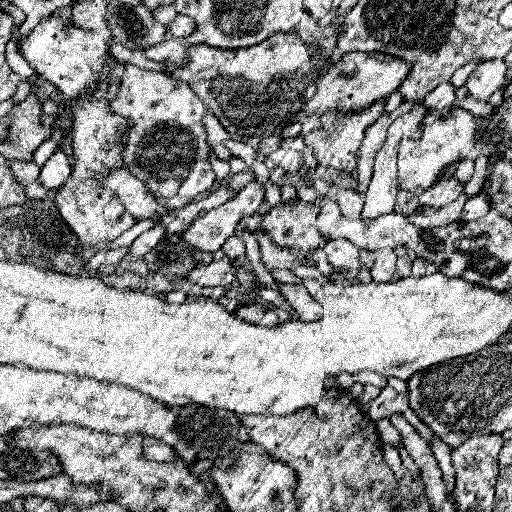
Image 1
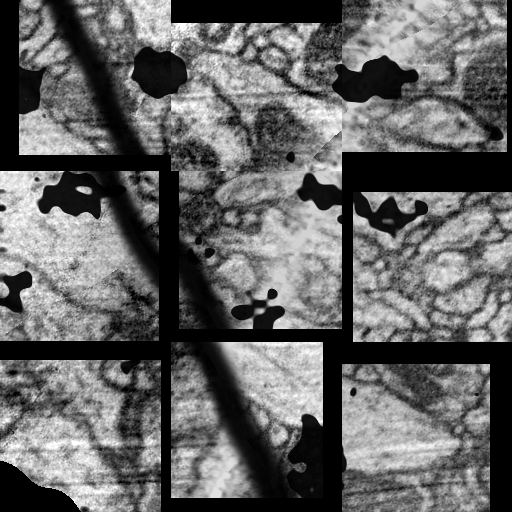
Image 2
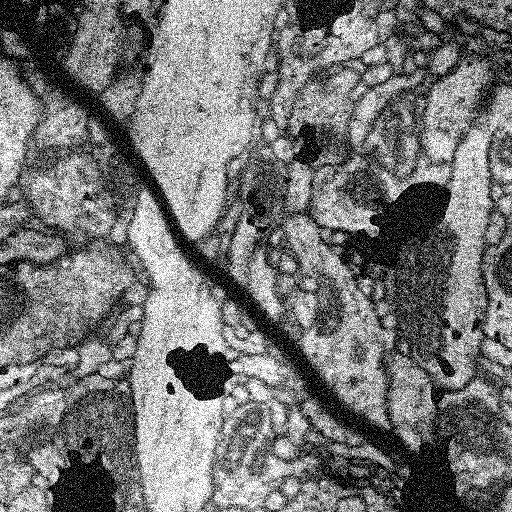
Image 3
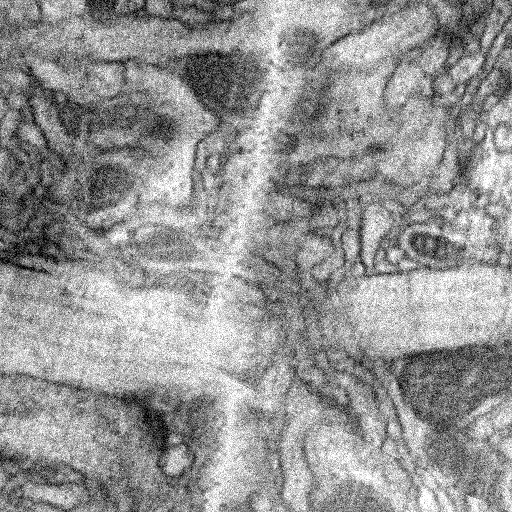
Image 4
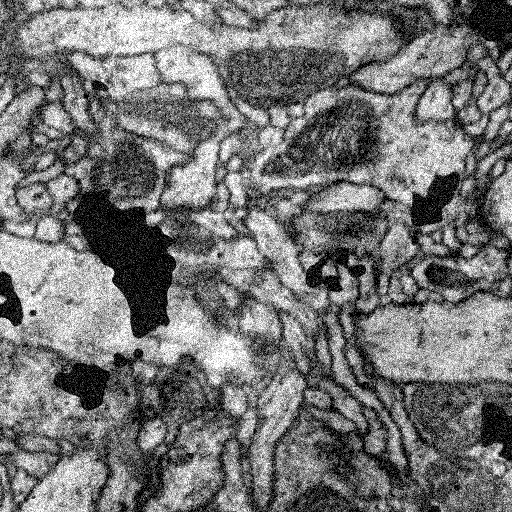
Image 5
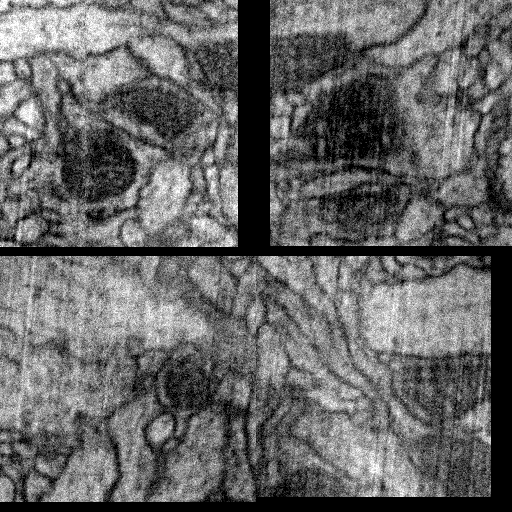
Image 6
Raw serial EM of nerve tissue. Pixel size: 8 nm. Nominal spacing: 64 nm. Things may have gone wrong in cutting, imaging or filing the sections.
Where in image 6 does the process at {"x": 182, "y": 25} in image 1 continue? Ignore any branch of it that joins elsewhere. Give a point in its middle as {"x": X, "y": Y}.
{"x": 219, "y": 13}

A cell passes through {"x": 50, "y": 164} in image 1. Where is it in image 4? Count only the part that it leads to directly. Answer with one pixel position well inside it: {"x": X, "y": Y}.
{"x": 28, "y": 132}

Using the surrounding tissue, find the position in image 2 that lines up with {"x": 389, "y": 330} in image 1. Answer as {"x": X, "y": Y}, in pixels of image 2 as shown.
{"x": 300, "y": 380}

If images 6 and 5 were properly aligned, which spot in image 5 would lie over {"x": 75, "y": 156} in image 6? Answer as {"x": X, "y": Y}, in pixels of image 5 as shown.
{"x": 99, "y": 158}

